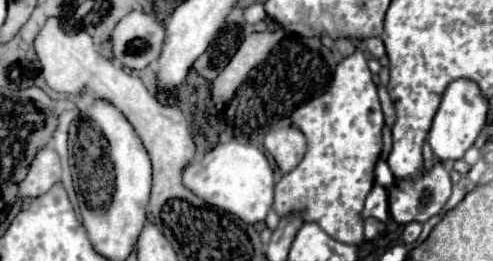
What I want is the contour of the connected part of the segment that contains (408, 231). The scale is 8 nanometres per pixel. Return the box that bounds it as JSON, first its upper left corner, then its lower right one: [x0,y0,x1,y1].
[402,223,422,243]

